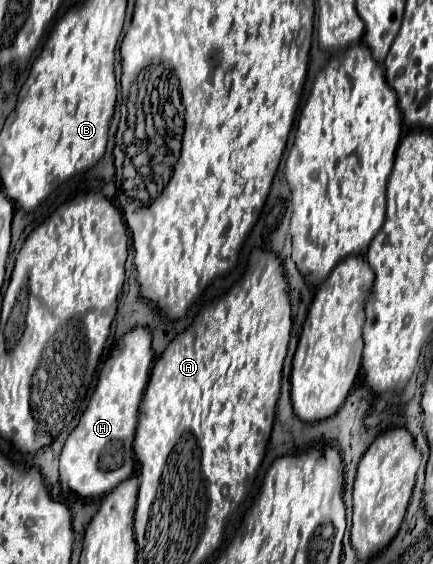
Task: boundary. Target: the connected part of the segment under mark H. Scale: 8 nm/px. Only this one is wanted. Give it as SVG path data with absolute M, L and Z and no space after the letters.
M135 327L127 335L121 337L121 341L115 345L113 353L109 359L103 363L103 369L99 373L99 383L95 387L95 393L91 395L91 401L79 421L79 425L73 429L73 433L67 437L63 453L61 453L61 463L59 463L59 473L61 473L61 487L67 493L77 493L79 497L91 497L99 499L105 497L117 483L129 479L135 471L135 457L133 457L133 437L137 429L137 413L139 413L139 403L143 399L143 391L149 381L149 371L153 363L153 349L151 349L151 333L145 327Z

